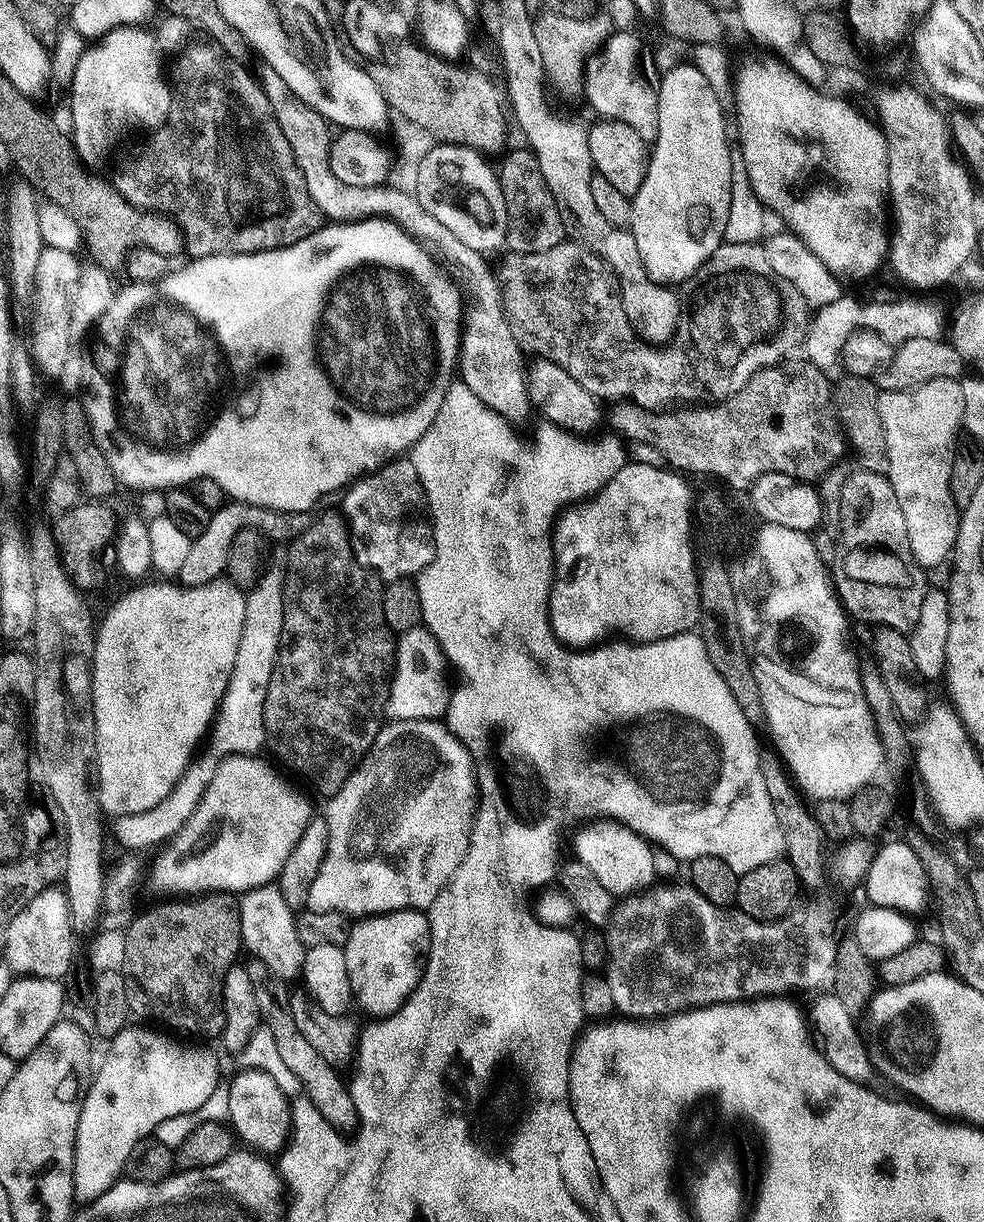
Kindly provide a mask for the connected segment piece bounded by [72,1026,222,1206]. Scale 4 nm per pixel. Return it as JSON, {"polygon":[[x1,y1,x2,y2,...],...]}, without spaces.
{"polygon":[[129,1026,123,1028,117,1036,111,1037,108,1053,104,1056,104,1061,99,1061,98,1067,95,1069,94,1075,91,1077,88,1085,88,1093,84,1095,82,1102,82,1110,78,1118,78,1130,76,1131,76,1149,74,1150,74,1170,72,1171,72,1194,77,1205,88,1206,92,1201,97,1200,102,1194,106,1194,106,1190,110,1190,110,1186,114,1186,116,1181,125,1175,124,1167,130,1158,130,1150,134,1150,134,1146,140,1140,149,1139,155,1133,156,1128,160,1124,166,1122,167,1119,174,1118,176,1115,189,1115,198,1110,207,1098,212,1094,216,1087,222,1083,220,1077,220,1060,208,1048,199,1048,199,1043,188,1042,192,1044,183,1044,175,1035,169,1034,167,1031,159,1030,155,1032,152,1028,135,1028]]}

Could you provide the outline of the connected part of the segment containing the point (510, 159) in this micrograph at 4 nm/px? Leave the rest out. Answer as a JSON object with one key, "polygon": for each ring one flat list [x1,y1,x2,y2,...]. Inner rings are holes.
{"polygon":[[521,146,521,148,514,149,512,153,510,152,503,157,505,158,504,165,499,165,498,168,502,194,506,202,508,229,504,242,507,251,509,253,541,252,550,250,550,246,565,243,564,219,560,217,558,202,554,194,550,194,546,186,546,178,542,178,542,170,538,166,532,149]]}

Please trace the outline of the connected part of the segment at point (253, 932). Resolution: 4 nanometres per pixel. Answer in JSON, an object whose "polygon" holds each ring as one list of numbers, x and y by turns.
{"polygon":[[269,886,266,888,255,888,243,893,239,897,240,905,240,938,245,949,253,952,255,959,259,963,267,966,269,973,280,980,292,980,301,975,304,970,304,953,306,951,304,943,298,938,296,930,296,916,290,906,286,906,286,898,282,898,279,887]]}

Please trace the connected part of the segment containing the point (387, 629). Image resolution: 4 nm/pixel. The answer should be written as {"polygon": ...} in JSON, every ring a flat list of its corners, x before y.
{"polygon":[[343,515,320,516,316,521,305,527,301,536,287,545,288,548,288,573,283,573,284,585,284,617,282,618,282,638,280,649,274,662,274,670,270,674,270,686,266,690,266,702,264,703,264,739,267,747,272,747,272,752,284,764,289,764,296,772,301,772,324,798,330,798,350,778,350,774,360,764,360,759,370,750,370,746,376,741,382,725,386,720,388,707,388,693,390,691,390,677,396,667,397,637,384,617,384,589,379,576,375,572,363,568,356,555,352,553,352,538,348,535,348,526]]}

